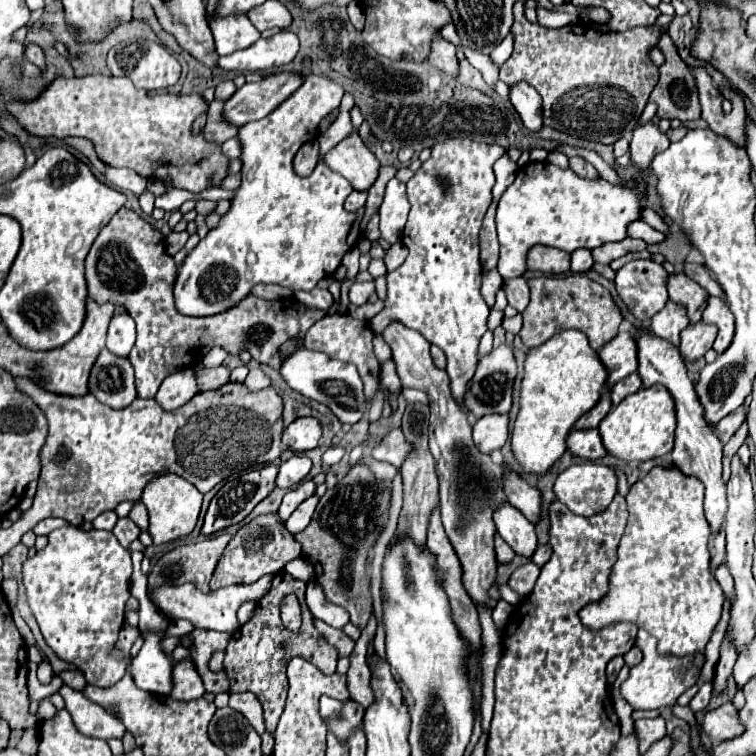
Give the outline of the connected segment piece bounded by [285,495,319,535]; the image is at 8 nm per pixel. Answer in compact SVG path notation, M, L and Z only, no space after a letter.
M311 495L309 499L305 499L305 501L295 509L295 511L293 511L293 515L285 521L287 529L289 529L293 535L295 535L295 533L299 533L299 531L303 531L303 529L309 525L311 515L313 515L313 511L315 511L317 501L319 501L319 497L317 497L317 495Z

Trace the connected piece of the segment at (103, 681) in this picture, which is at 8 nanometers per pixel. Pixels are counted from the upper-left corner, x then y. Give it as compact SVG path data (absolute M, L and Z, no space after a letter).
M79 527L51 531L47 547L25 561L23 585L43 639L59 659L75 665L85 675L87 685L107 689L123 678L128 661L114 644L131 597L131 557L113 533L81 531Z

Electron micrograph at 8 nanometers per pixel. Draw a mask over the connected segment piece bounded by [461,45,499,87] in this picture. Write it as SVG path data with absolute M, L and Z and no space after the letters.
M461 45L461 51L465 53L465 59L483 75L485 83L493 87L493 83L499 79L499 67L491 61L491 57L487 57L483 53L475 53L475 51L471 51L471 49L467 49L463 45Z

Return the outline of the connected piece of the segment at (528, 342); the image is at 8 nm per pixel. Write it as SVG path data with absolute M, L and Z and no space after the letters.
M567 275L567 277L537 277L529 281L531 303L523 311L523 329L519 333L525 347L539 347L555 333L565 329L579 329L589 337L589 343L599 351L609 343L623 321L621 309L615 305L611 293L599 283L591 281L585 275Z

